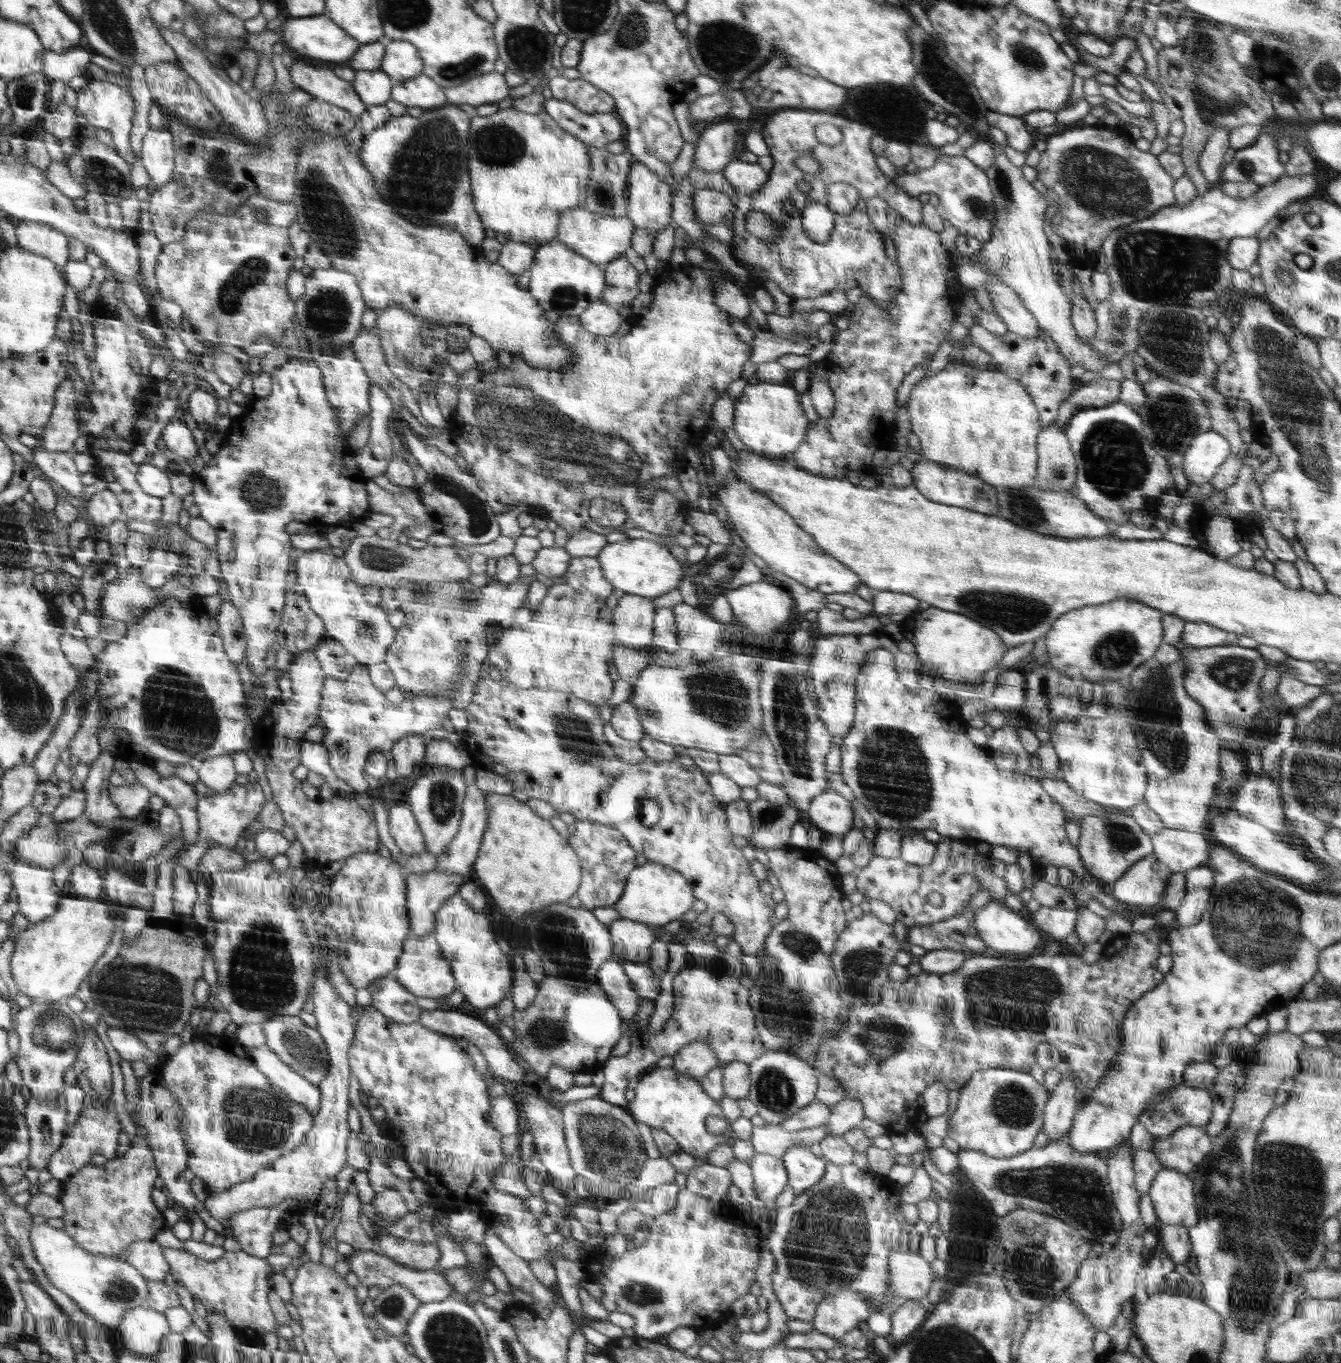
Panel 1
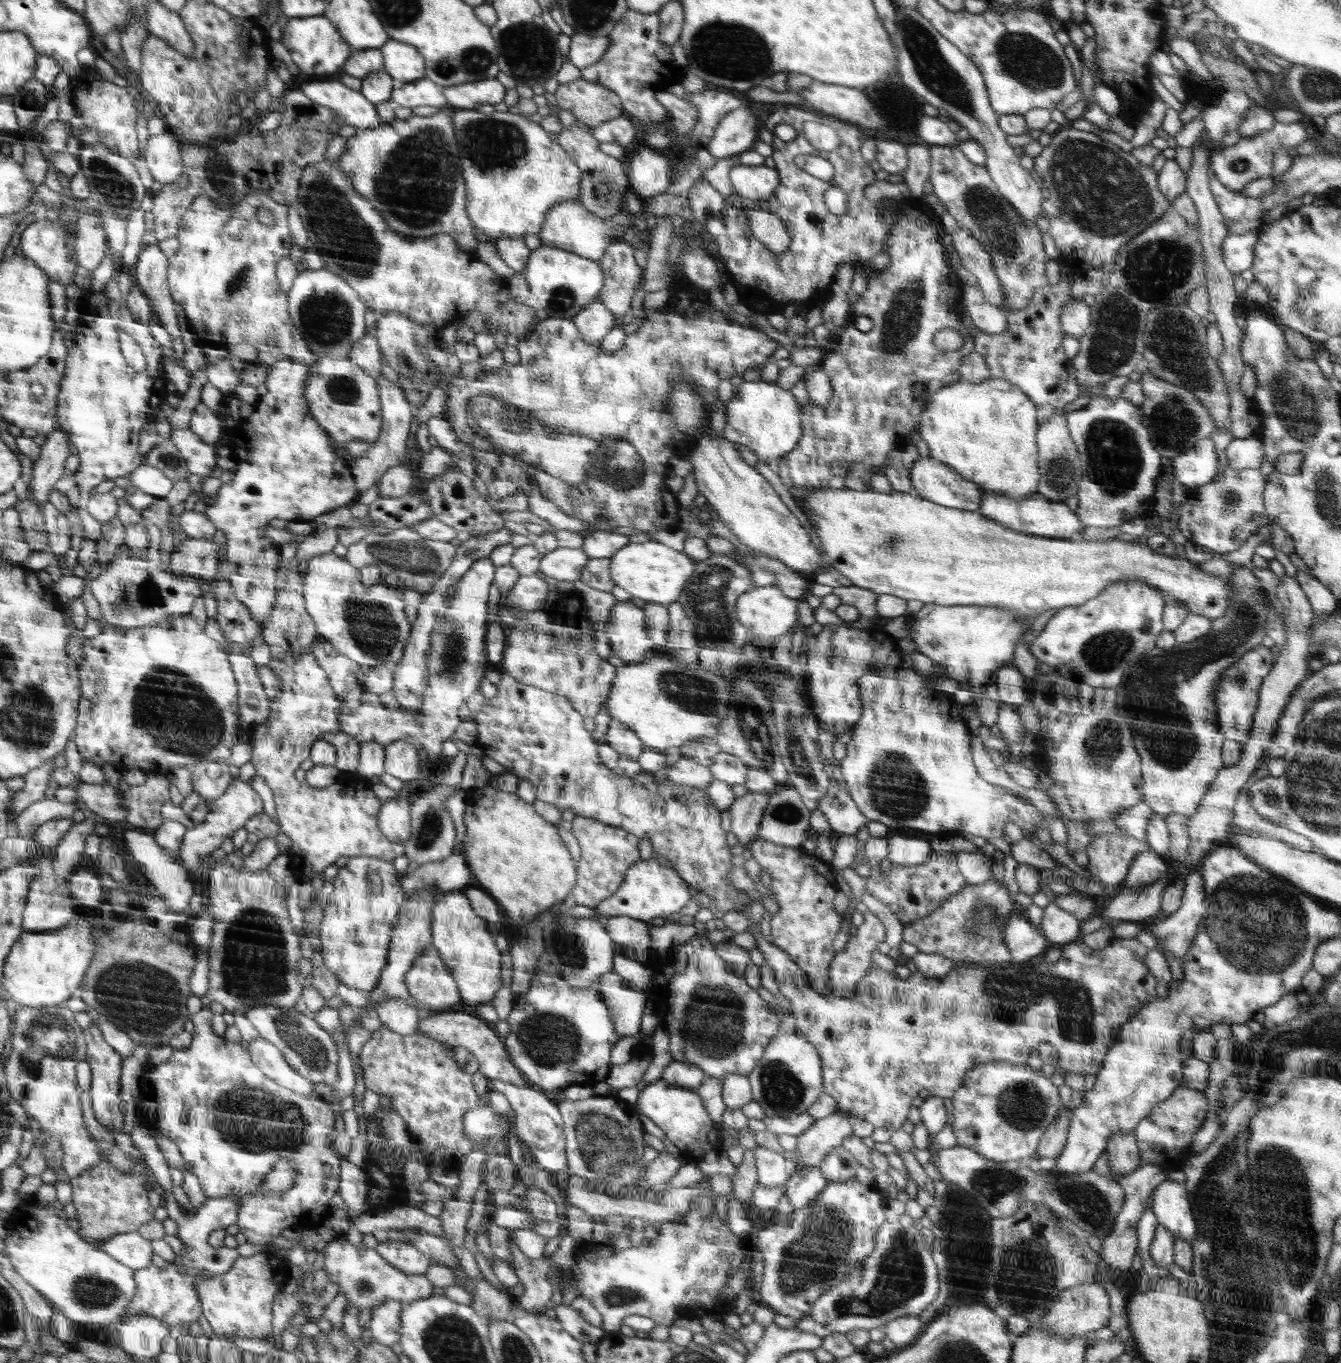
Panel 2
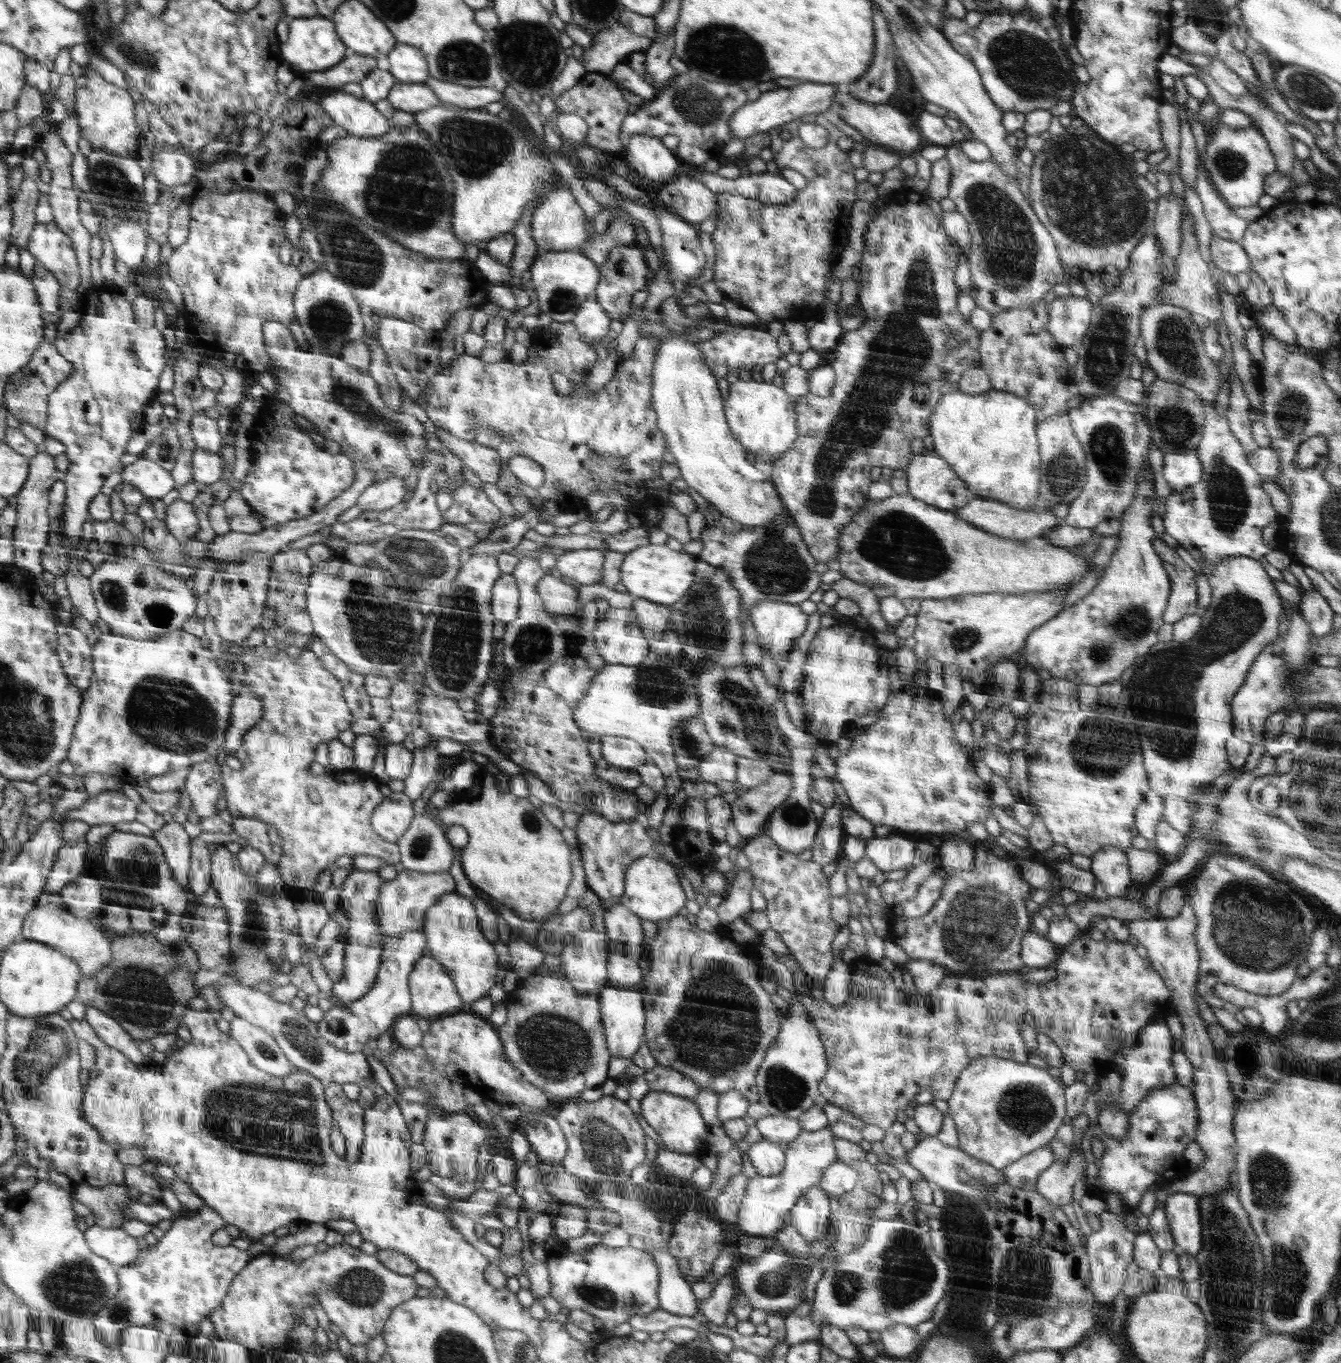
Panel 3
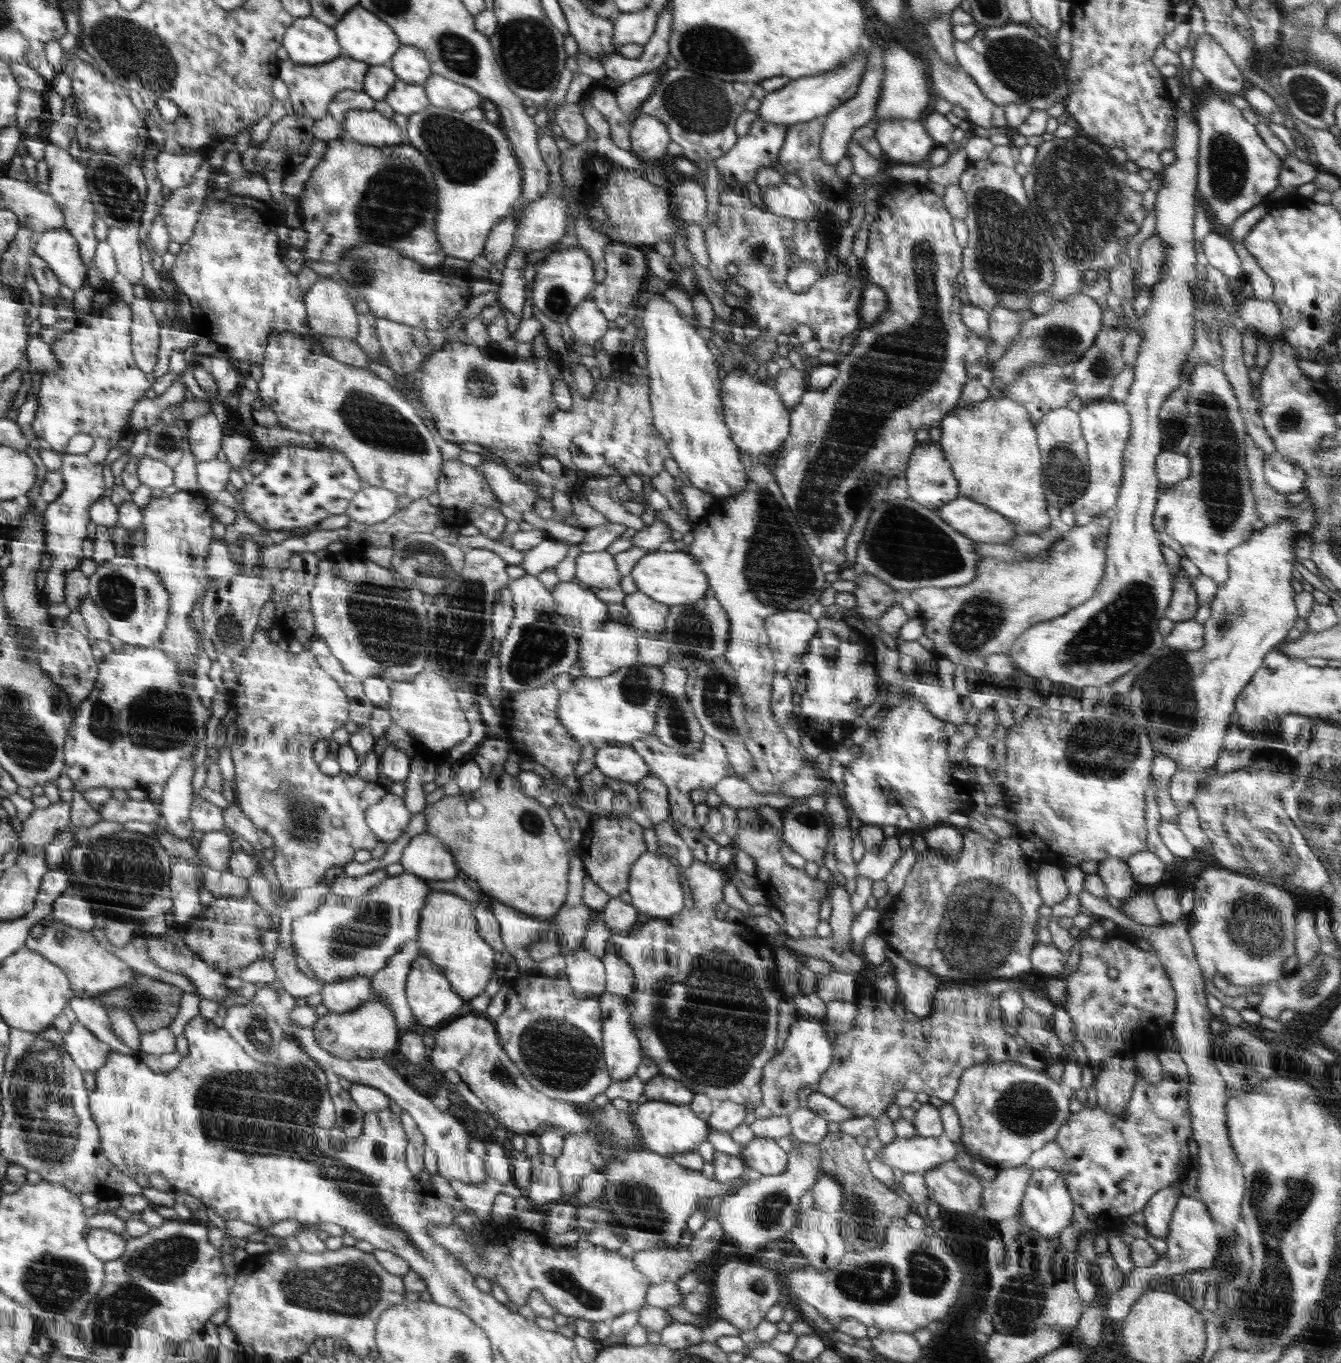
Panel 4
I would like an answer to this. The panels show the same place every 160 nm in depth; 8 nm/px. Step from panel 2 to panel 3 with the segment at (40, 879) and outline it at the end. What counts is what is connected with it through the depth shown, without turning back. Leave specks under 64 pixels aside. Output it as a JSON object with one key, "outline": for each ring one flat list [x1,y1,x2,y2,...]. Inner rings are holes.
{"outline":[[42,892,35,907,25,916,20,939,35,940,72,957,82,969,83,977,91,977,102,970,111,960,111,939,109,934,100,934,103,928,96,928,94,920,78,918,67,911,60,893]]}

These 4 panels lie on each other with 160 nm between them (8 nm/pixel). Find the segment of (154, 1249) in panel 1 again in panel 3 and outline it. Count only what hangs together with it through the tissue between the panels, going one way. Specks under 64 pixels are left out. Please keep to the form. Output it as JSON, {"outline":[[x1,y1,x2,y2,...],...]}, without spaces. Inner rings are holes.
{"outline":[[97,1225,85,1227,86,1242,96,1255,101,1255,119,1268,137,1261,142,1243,121,1229,110,1229]]}

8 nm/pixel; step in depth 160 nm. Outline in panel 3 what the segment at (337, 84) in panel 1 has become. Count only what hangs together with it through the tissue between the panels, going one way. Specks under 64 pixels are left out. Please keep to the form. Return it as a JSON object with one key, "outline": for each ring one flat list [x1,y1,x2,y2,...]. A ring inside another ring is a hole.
{"outline":[[340,89,322,92,318,103,335,124,345,128,350,135,380,137,393,128,374,103]]}

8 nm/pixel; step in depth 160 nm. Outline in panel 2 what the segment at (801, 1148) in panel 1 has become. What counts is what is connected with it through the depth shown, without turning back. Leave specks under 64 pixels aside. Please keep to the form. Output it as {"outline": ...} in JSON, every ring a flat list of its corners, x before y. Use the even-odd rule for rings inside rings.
{"outline":[[800,1167,789,1175,785,1195,794,1209,808,1208,809,1202,821,1194,828,1181,818,1167]]}

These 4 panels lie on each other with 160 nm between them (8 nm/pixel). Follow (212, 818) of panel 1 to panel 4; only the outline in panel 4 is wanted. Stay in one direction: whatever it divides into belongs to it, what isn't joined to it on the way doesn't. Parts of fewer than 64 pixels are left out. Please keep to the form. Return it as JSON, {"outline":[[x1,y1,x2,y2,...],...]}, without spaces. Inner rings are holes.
{"outline":[[258,628,254,631,252,642,239,654,238,658,233,660,231,670,236,673,239,684,228,695,231,708,237,712,234,722,237,725,237,740,232,744,230,751,235,767,233,782,238,793,238,807,260,831,268,833,273,838,275,856,272,866,276,872,276,880,281,885,283,898,291,899,299,888,327,883,326,874,330,874,330,870,334,870,334,866,342,867,348,865,349,862,354,862,354,858,358,858,358,850,372,851,378,846,380,839,369,829,365,815,370,806,377,805,382,798,391,794,391,790,386,790,386,785,382,782,368,782,359,778,358,774,340,773,338,776,328,776,326,770,322,770,322,762,318,762,318,742,322,742,322,739,330,740,334,731,345,728,345,724,350,718,349,697,341,686,338,686,333,675,329,675,320,665,310,649,297,654,291,653,290,650,282,650,282,646,278,646,278,642,274,642,274,638,269,637,268,630,260,631]]}

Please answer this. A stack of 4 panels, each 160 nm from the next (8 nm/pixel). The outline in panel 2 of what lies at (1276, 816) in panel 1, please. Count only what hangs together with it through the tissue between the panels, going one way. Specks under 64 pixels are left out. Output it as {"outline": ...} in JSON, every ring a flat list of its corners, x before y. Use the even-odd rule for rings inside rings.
{"outline":[[1266,764,1252,774,1248,785,1243,787,1242,791,1238,794,1233,807,1234,817,1232,828,1236,828,1236,830,1243,833,1270,834,1270,836,1274,836,1274,838,1278,838,1278,840,1282,840,1282,842,1298,848,1298,850,1304,850,1304,852,1309,853,1316,852,1318,854,1318,850,1314,850,1314,846,1312,846,1312,842,1308,838,1304,838,1304,836,1300,836,1300,834,1296,834,1296,832,1292,832,1292,830,1276,824,1273,820,1259,816,1256,810,1250,806,1247,788,1253,782,1260,781,1260,779,1264,779,1265,777,1268,777]]}

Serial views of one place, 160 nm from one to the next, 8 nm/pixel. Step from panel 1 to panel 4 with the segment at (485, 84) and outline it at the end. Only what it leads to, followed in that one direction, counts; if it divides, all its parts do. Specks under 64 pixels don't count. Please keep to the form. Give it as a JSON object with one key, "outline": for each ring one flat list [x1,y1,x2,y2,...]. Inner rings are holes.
{"outline":[[432,74,423,86,429,97,429,104,435,107,454,108,465,113,482,102,483,96,478,91,440,74]]}

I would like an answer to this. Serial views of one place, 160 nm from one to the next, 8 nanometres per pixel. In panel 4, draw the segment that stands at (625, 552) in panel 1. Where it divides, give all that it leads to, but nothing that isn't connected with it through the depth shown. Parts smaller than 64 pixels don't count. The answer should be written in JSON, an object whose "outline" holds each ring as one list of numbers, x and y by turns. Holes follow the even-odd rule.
{"outline":[[686,550,674,552,650,551,636,562,630,574,640,592,658,602,667,604,669,607,696,602,704,598,710,587,708,577,702,572,699,562]]}

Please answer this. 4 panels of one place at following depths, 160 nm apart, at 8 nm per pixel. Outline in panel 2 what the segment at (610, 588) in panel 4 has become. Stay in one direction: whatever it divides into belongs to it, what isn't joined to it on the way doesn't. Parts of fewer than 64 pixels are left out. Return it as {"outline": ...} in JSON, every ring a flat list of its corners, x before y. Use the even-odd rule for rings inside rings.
{"outline":[[558,547,541,557,539,571,550,578,566,580,572,584,579,579,588,559,589,556,581,548]]}

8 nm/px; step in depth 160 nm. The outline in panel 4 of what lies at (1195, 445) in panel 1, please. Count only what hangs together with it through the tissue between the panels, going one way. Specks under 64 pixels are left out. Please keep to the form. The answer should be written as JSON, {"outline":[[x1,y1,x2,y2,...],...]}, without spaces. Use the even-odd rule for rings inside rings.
{"outline":[[1162,450,1156,457,1155,469,1160,485,1174,487,1190,476,1190,459,1184,451]]}

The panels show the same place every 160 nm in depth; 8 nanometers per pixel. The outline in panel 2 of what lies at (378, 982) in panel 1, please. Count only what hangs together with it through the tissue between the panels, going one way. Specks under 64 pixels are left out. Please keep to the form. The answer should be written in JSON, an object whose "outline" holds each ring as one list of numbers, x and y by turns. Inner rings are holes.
{"outline":[[382,999,376,1012,383,1025,398,1034,409,1035,418,1031,419,1017,417,1008,408,1004,404,999]]}

